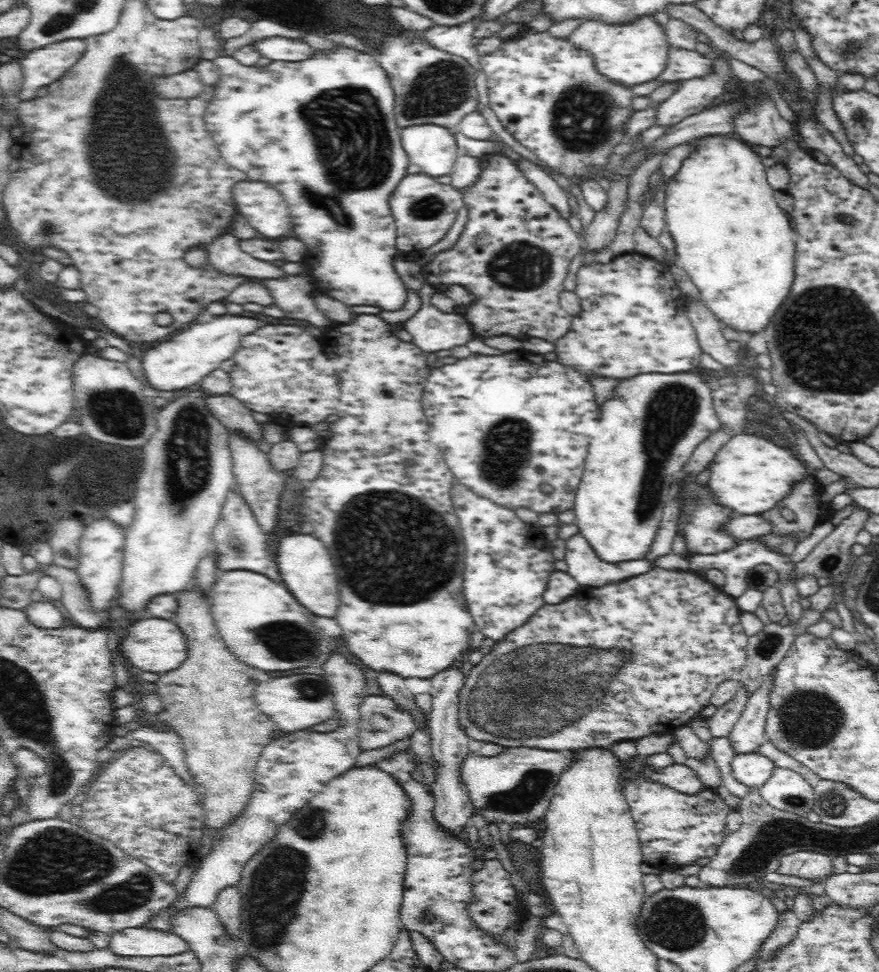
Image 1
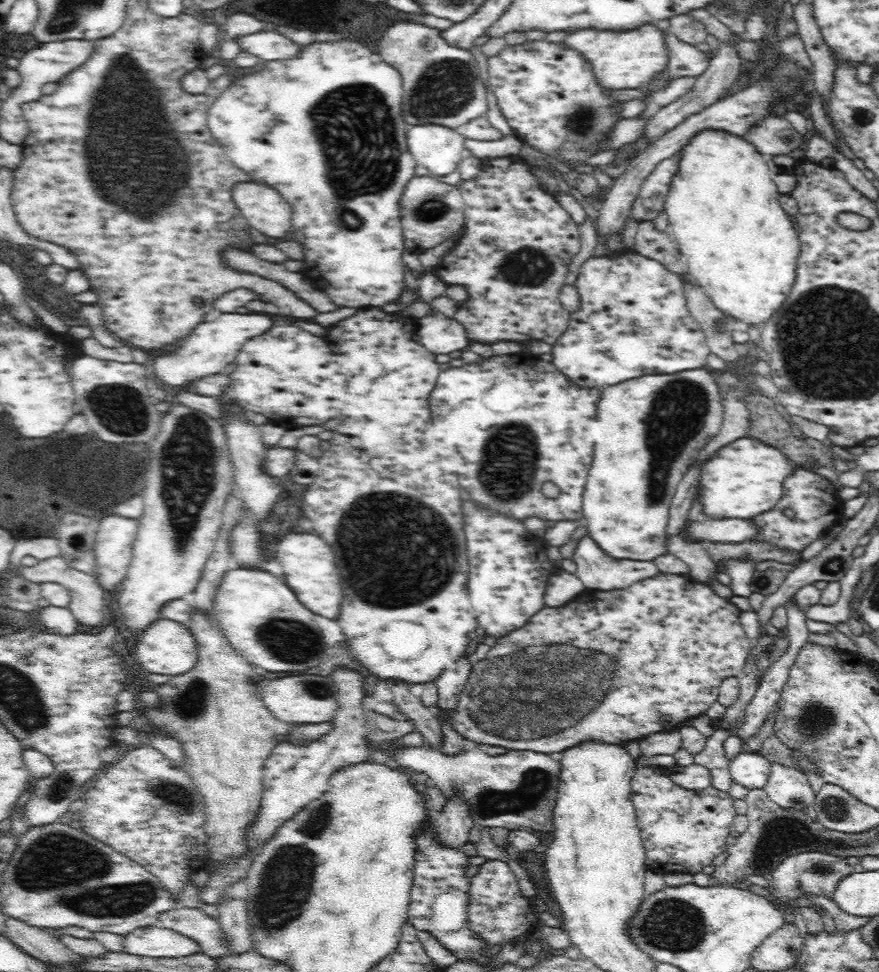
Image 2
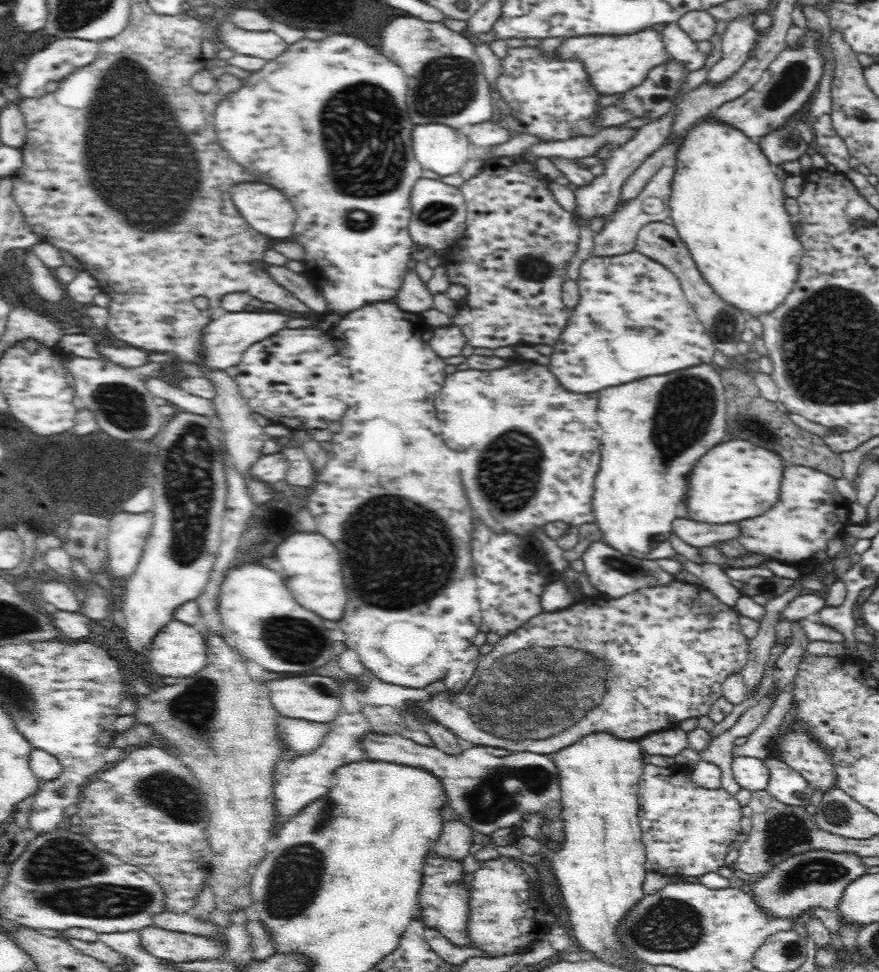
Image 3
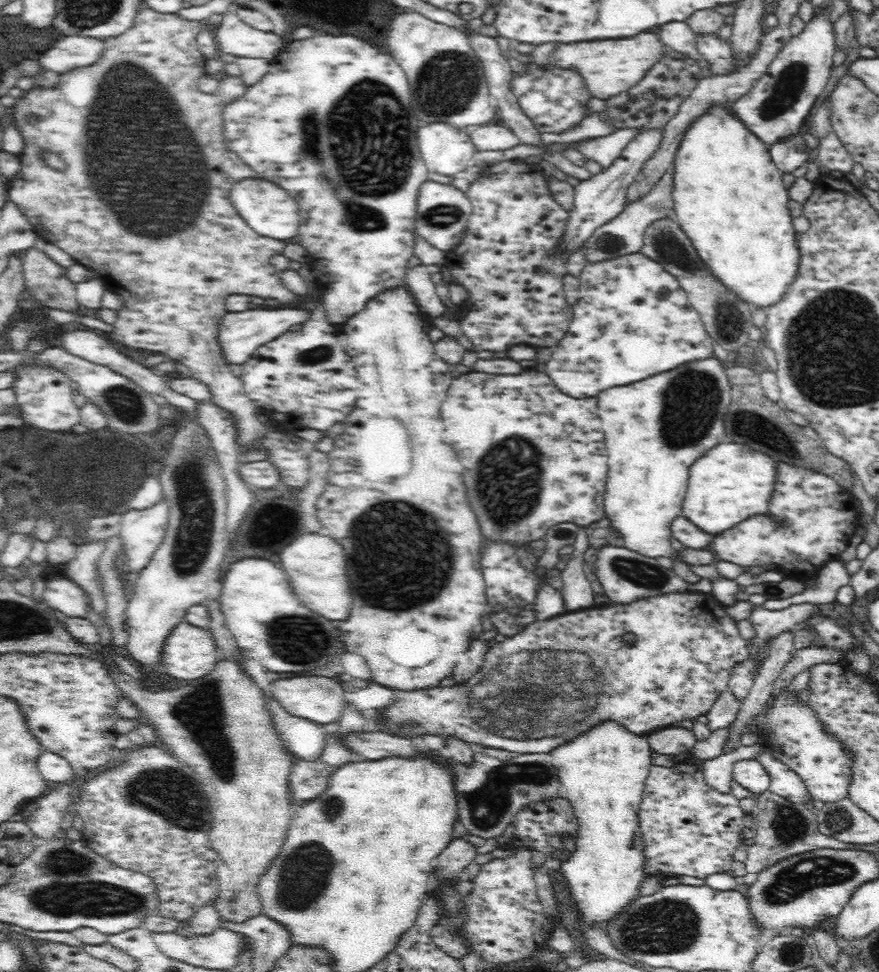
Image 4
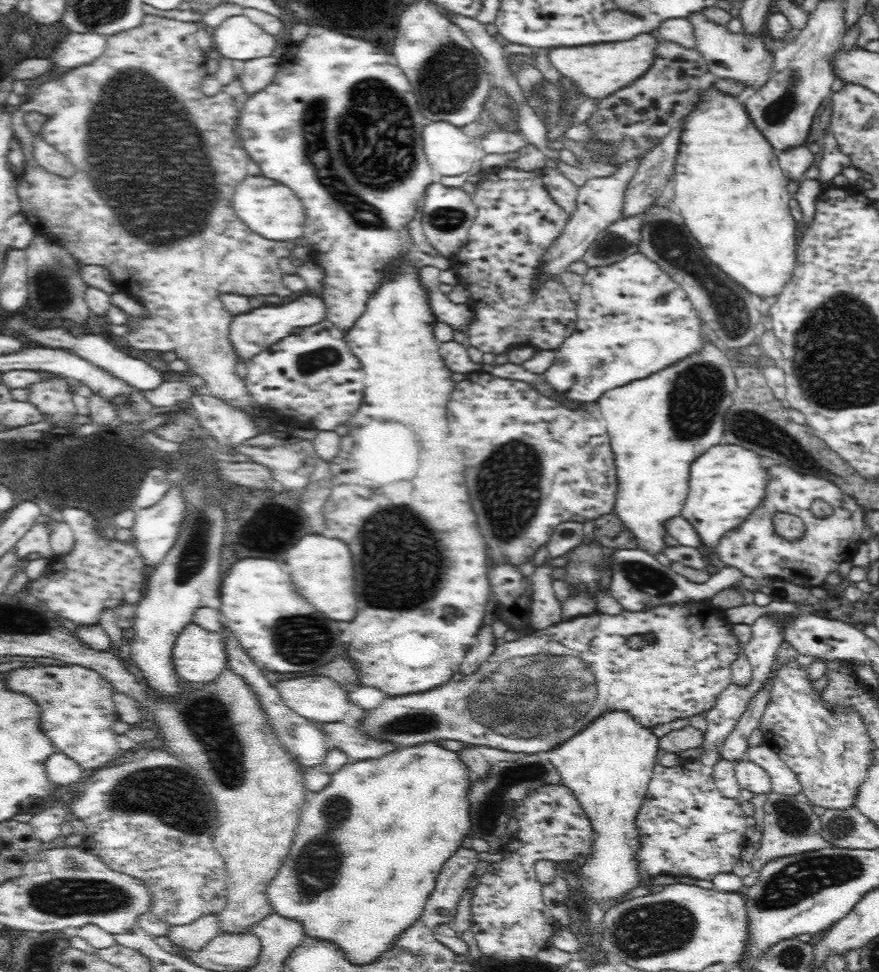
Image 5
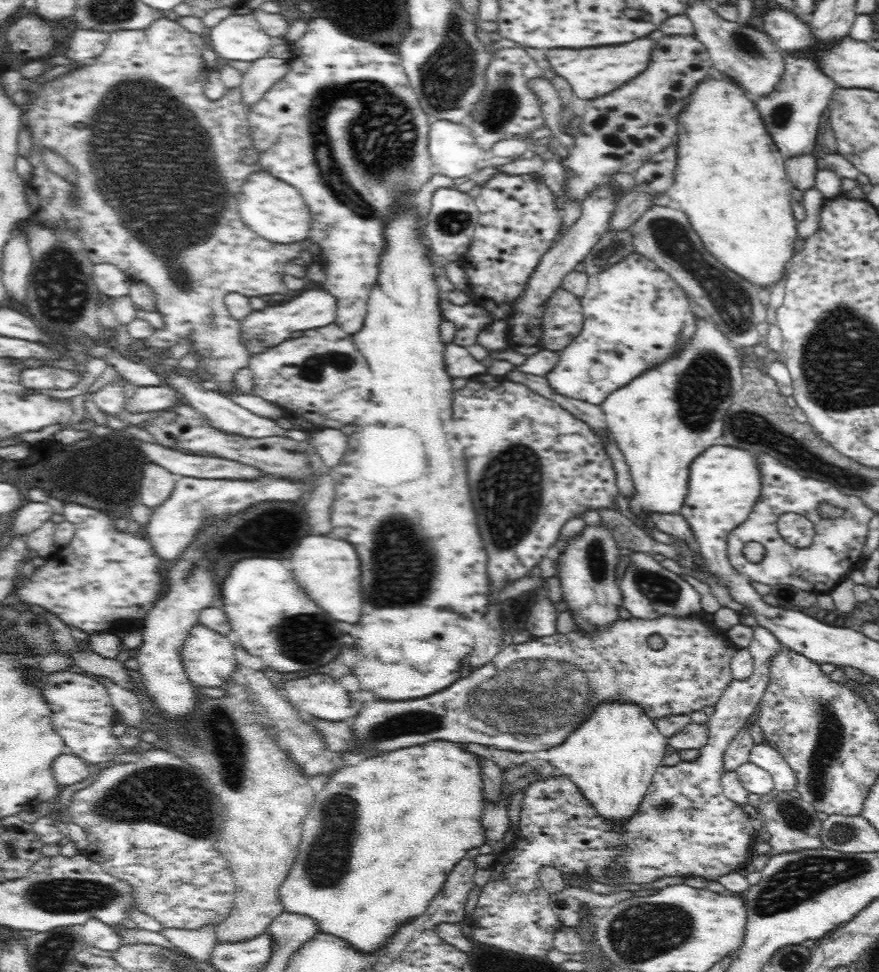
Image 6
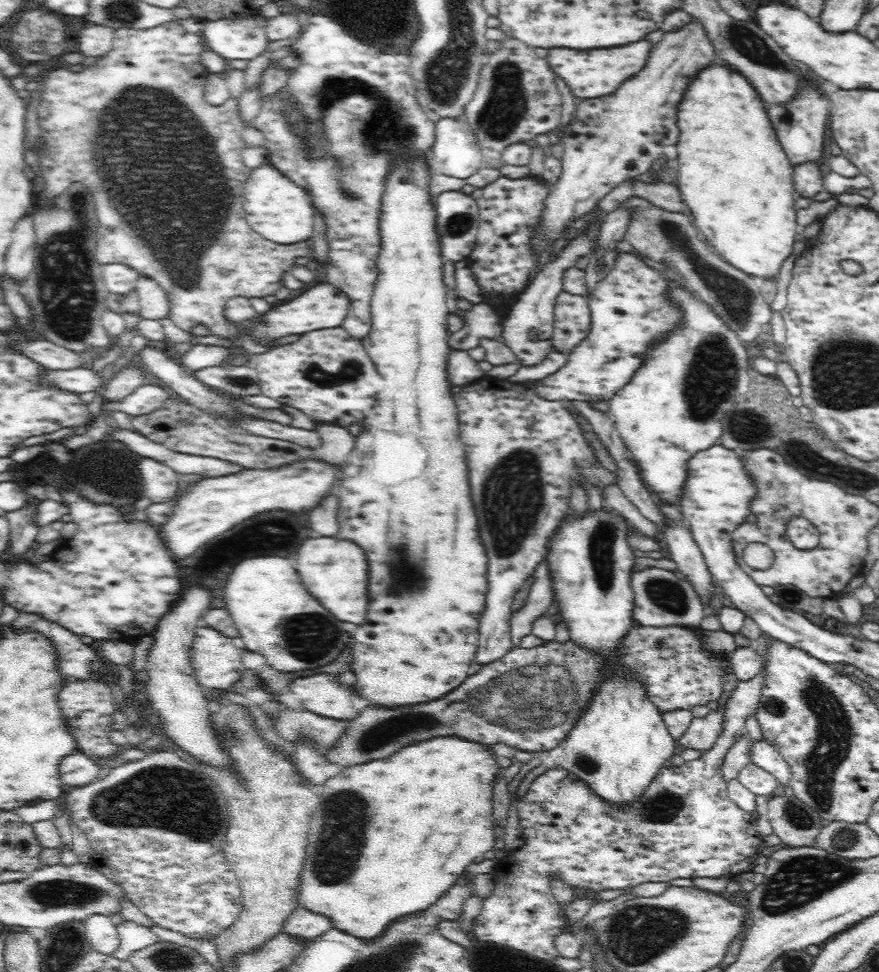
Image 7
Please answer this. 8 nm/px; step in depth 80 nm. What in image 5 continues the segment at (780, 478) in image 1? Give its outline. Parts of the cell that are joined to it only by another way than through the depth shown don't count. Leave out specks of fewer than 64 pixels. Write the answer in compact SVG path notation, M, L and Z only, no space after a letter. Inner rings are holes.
M724 444L704 452L690 470L689 491L681 515L700 535L700 551L715 553L719 540L733 528L742 524L766 496L768 474L762 458L746 448Z

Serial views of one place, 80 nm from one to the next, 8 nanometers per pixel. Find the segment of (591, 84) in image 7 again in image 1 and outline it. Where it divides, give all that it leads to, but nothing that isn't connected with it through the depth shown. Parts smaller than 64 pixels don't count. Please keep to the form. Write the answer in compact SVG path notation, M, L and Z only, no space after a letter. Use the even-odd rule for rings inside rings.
M640 16L631 23L620 24L590 19L580 23L570 34L570 40L576 47L596 56L596 68L600 68L604 76L628 87L656 80L667 65L669 42L663 27L652 16Z

